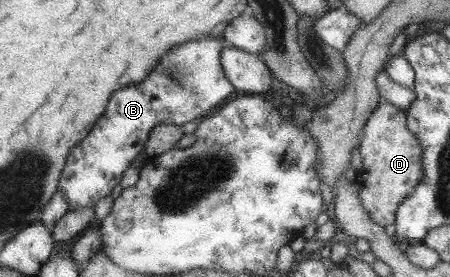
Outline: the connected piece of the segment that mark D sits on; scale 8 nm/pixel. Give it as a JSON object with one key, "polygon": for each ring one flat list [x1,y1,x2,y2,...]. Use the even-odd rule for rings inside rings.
{"polygon":[[384,101,376,106,366,120,365,127,362,127,363,138,359,144,361,169,354,178,358,184,358,200,370,222,383,228,393,224,399,204,405,196,411,194,413,186,417,186,423,176,421,147,405,127,405,118,407,115,404,109,393,107,389,101]]}

